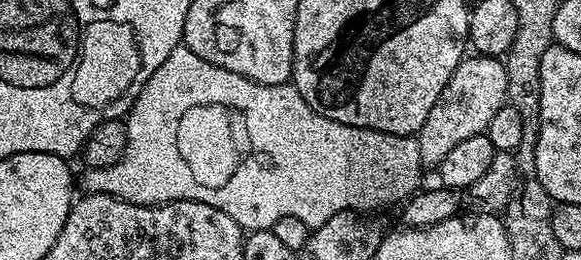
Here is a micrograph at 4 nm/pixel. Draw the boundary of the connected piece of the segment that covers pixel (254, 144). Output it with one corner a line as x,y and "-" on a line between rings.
185,44
178,46
148,76
148,84
140,88
140,96
132,104
130,113
124,119
126,127
126,147
124,156
116,164
111,166
95,166
87,169
86,175
80,178
80,186
86,194
110,194
114,198
121,198
124,202
131,202
137,206
163,206
165,202
199,202
200,204
212,204
212,208
220,208
220,212
228,212
232,220
242,227
243,231
253,232
255,230
269,230
274,227
276,220
284,216
296,216
296,220
304,220
304,224
311,228
324,224
324,220
332,220
342,210
351,212
378,212
385,202
394,202
398,197
409,195
419,189
418,173
424,170
422,157
418,151
418,140
414,136
403,136
401,134
385,134
375,130
356,128
348,124
340,124
336,120
328,120
328,116
320,116
300,96
300,92
293,84
285,86
265,86
256,84
236,72
228,72
228,68
208,64
196,56

